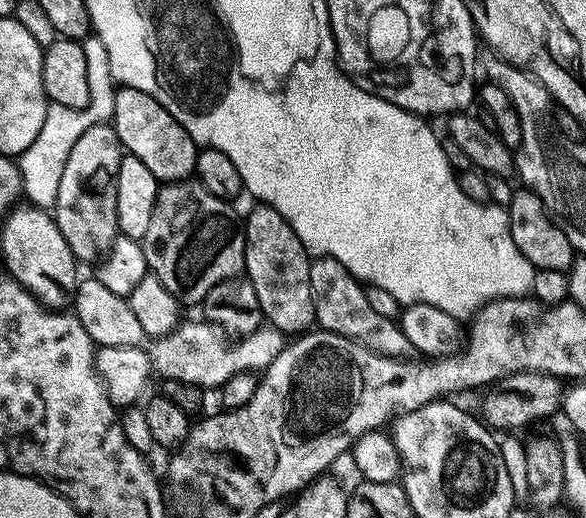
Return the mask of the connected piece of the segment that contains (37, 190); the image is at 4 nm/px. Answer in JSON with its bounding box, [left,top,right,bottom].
[18,36,117,211]

